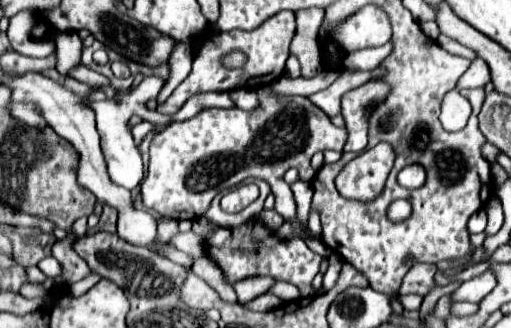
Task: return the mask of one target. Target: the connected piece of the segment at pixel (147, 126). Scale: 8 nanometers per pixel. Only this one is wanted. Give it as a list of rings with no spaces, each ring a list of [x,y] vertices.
[[[143,120],[140,123],[132,127],[132,134],[137,146],[139,146],[143,138],[154,128],[154,125],[147,121]]]

